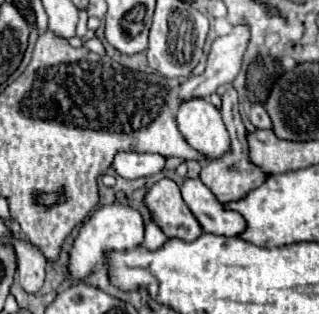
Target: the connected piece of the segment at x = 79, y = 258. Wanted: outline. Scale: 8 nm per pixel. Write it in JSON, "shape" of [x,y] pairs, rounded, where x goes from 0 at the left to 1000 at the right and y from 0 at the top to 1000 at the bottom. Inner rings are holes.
{"shape":[[[345,650],[345,656],[320,656],[301,675],[288,675],[288,688],[251,720],[251,739],[226,777],[219,815],[213,815],[213,841],[207,841],[207,873],[226,892],[263,898],[295,860],[301,847],[332,828],[339,803],[389,803],[389,796],[414,796],[426,783],[439,783],[451,764],[451,707],[433,669],[414,669],[401,656],[382,650]]]}

